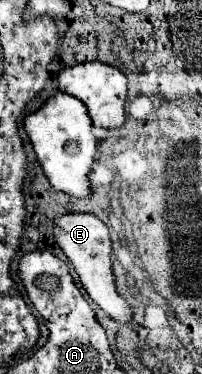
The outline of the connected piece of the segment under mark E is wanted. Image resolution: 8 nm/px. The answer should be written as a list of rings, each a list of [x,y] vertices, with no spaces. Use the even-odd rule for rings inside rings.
[[[83,212],[63,214],[63,216],[55,218],[53,240],[63,250],[63,254],[69,258],[69,262],[73,264],[89,298],[101,310],[105,310],[113,320],[117,320],[121,324],[131,324],[131,308],[127,306],[125,298],[121,298],[119,292],[115,290],[115,278],[111,274],[113,258],[111,258],[111,240],[109,240],[107,226],[95,214],[83,214]]]

